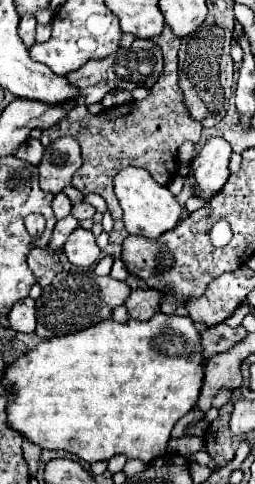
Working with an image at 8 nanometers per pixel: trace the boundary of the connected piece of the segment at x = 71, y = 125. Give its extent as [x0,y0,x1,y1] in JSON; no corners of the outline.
[40,26,203,220]

